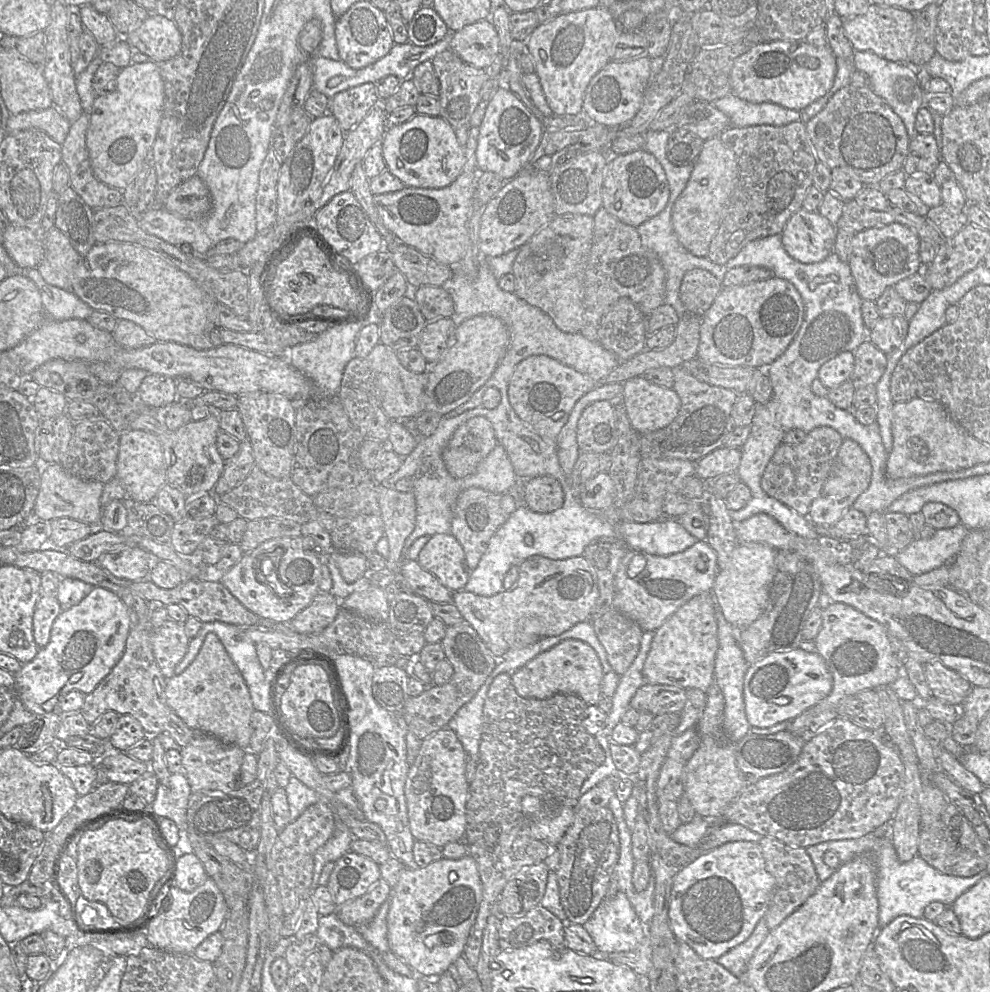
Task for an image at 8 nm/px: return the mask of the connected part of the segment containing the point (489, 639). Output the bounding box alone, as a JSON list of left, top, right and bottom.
[452,555,598,660]

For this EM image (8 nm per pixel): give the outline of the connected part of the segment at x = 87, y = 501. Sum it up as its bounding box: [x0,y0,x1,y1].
[33,464,103,529]

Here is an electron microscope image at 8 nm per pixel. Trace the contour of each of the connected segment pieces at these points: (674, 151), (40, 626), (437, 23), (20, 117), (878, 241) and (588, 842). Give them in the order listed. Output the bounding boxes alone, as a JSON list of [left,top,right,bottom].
[[666,128,704,166],[33,595,61,648],[407,6,453,46],[7,106,71,144],[849,223,923,302],[556,806,620,925]]

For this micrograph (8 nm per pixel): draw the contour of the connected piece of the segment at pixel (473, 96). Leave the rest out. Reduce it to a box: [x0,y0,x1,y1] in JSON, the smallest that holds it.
[431,49,489,129]

